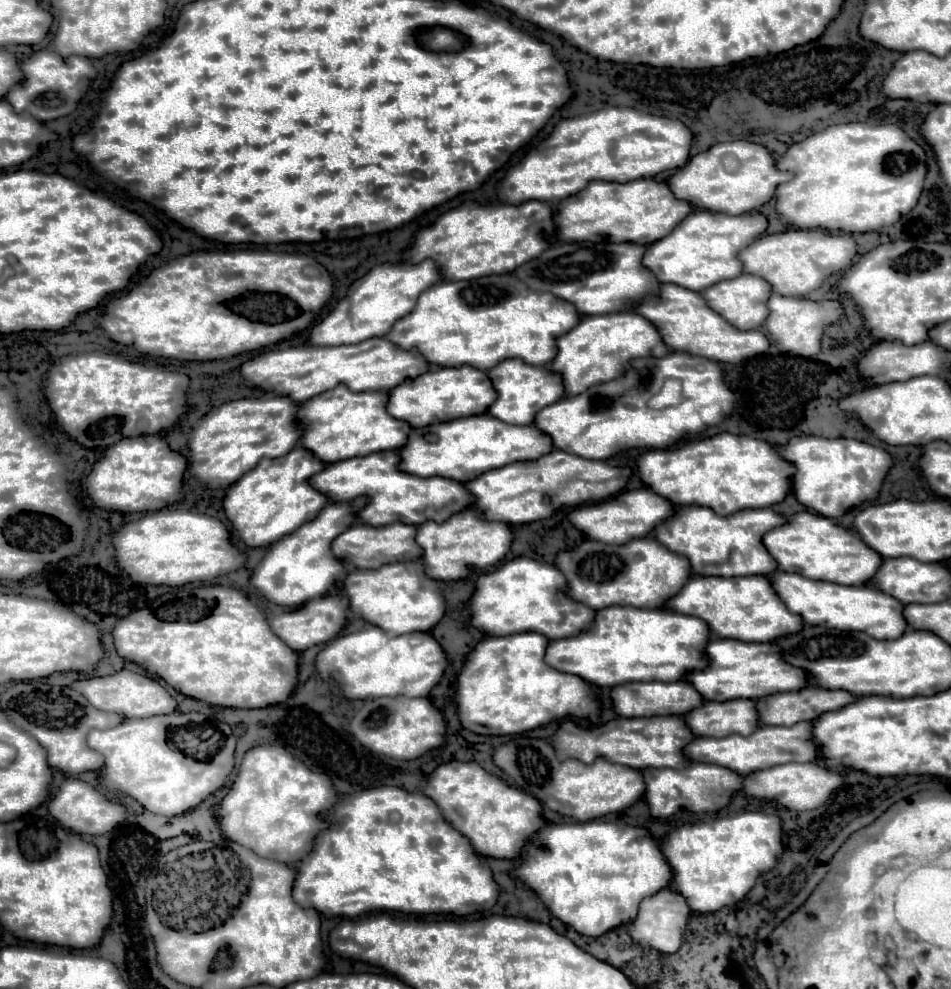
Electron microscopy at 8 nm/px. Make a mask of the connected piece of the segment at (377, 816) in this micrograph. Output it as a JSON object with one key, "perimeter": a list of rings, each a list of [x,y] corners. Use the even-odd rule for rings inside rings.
{"perimeter":[[[379,786],[379,788],[369,788],[369,790],[361,790],[355,794],[349,794],[347,800],[341,800],[337,804],[337,808],[333,810],[333,826],[329,830],[325,830],[325,834],[317,836],[317,846],[313,848],[313,854],[309,854],[309,858],[305,858],[303,862],[297,864],[297,882],[293,888],[293,898],[299,906],[303,908],[315,908],[317,912],[321,912],[323,916],[347,916],[347,918],[355,918],[373,910],[391,910],[391,912],[405,912],[405,914],[457,914],[457,916],[469,916],[475,912],[485,912],[489,908],[495,906],[495,892],[499,898],[499,884],[493,880],[493,872],[489,866],[485,866],[479,858],[479,854],[475,852],[475,848],[471,846],[469,838],[463,836],[461,832],[457,832],[441,814],[439,806],[427,798],[423,792],[407,792],[403,788],[397,786]],[[391,812],[399,812],[399,822],[391,820]]]}

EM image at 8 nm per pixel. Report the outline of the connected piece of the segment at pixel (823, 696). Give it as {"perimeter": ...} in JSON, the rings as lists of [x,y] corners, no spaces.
{"perimeter":[[[807,686],[797,692],[781,692],[757,702],[761,724],[793,726],[803,720],[817,720],[829,710],[839,710],[855,702],[855,694],[847,690],[825,690],[819,686]]]}

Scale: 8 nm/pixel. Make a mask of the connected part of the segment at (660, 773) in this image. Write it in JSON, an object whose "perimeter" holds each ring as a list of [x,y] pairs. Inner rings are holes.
{"perimeter":[[[691,764],[687,768],[645,768],[643,776],[647,784],[645,800],[651,808],[651,814],[657,818],[667,818],[681,808],[691,812],[715,812],[729,806],[733,796],[743,790],[743,776],[717,764]]]}

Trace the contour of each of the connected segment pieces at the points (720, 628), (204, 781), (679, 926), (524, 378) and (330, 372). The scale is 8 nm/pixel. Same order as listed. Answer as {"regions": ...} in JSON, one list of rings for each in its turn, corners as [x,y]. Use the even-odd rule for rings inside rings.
{"regions":[[[[695,576],[691,578],[667,606],[681,614],[693,614],[709,622],[711,632],[719,638],[737,638],[743,642],[773,642],[781,636],[795,634],[803,628],[803,618],[787,610],[767,576],[745,578],[717,578]]],[[[169,714],[143,720],[127,720],[113,730],[91,730],[89,746],[105,756],[105,768],[99,772],[103,784],[111,792],[133,796],[147,810],[163,816],[179,816],[197,808],[229,780],[235,768],[235,736],[231,728],[223,728],[223,748],[209,760],[199,762],[187,758],[167,740],[167,732],[189,722],[203,722],[199,714]]],[[[665,888],[659,894],[645,898],[639,906],[637,918],[625,928],[635,942],[649,944],[659,952],[677,952],[683,942],[683,934],[687,930],[689,918],[691,918],[691,908],[687,906],[685,896],[681,896],[675,888]]],[[[519,358],[499,362],[493,370],[489,370],[489,378],[493,380],[493,386],[499,394],[499,398],[489,408],[489,414],[503,422],[509,422],[509,424],[519,424],[519,426],[533,424],[535,414],[541,408],[545,408],[565,396],[565,386],[563,386],[561,374],[555,374],[549,368],[531,366]]],[[[369,338],[359,344],[349,344],[349,346],[299,346],[299,348],[291,346],[291,348],[283,348],[283,350],[265,352],[253,360],[247,360],[241,366],[241,374],[249,384],[261,386],[267,392],[275,392],[275,394],[293,394],[293,398],[297,398],[297,402],[301,402],[301,404],[325,390],[335,388],[337,384],[345,384],[353,392],[367,392],[367,390],[389,392],[391,388],[399,386],[401,382],[405,382],[409,378],[417,378],[429,370],[431,370],[431,364],[417,350],[403,350],[385,338]]]]}

